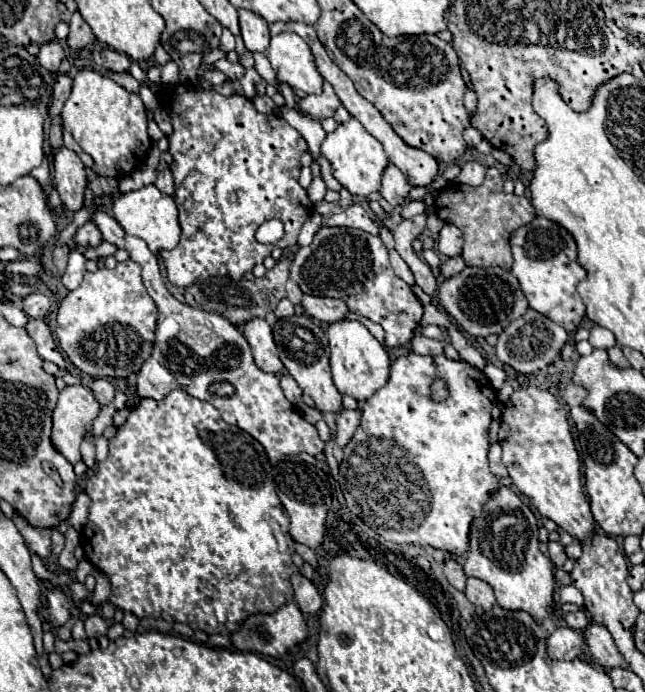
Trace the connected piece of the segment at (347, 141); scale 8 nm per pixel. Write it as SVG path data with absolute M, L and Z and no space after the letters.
M349 118L347 122L339 124L335 132L327 134L321 144L321 156L331 162L333 178L339 180L339 184L345 186L353 196L369 196L371 192L381 190L381 174L389 164L387 154L383 152L381 142L373 138L355 118Z

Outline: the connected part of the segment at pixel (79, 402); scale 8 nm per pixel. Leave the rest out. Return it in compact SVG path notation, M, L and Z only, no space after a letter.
M67 386L59 392L59 400L53 410L51 440L71 464L81 458L79 444L83 442L83 432L91 428L99 408L101 406L93 392L85 386Z

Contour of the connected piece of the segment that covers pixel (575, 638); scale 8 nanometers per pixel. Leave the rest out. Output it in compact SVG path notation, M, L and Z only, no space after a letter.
M557 628L547 636L547 654L553 660L575 660L583 652L583 636L571 628Z

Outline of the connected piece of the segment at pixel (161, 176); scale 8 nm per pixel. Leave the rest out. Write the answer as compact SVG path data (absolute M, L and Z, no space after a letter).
M165 168L165 170L161 170L161 172L157 174L155 186L157 186L157 188L163 192L163 194L169 194L169 196L173 196L173 194L175 194L175 186L173 186L173 174L171 174L171 170L169 170L169 168Z

